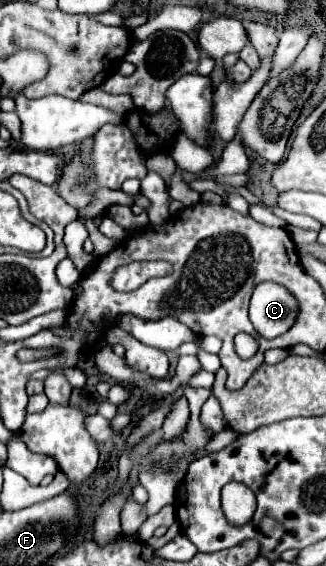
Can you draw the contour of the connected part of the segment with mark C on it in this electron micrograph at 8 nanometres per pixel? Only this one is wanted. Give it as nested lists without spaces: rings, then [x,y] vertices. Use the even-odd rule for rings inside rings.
[[[261,282],[251,296],[251,322],[263,338],[277,338],[287,332],[299,314],[297,298],[275,282]]]

